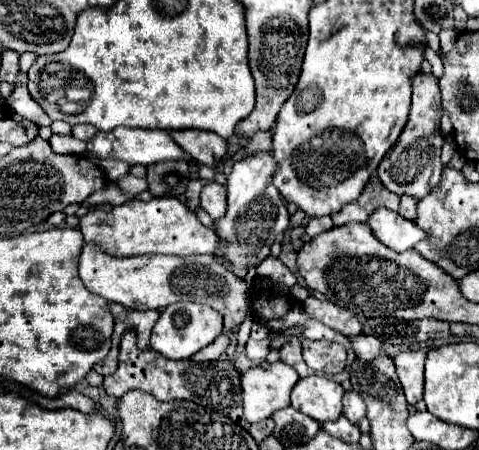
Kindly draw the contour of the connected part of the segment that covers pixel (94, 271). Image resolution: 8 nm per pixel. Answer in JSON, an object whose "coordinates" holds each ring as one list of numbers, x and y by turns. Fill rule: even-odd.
{"coordinates":[[82,248,80,256,80,278,84,286,108,302,118,302,126,308,134,310,158,310,162,312,166,306,174,302,196,302,206,304,220,312,224,316,224,334,234,334,244,324,244,320,252,320,256,324,266,326,270,332,286,334,288,328,294,324,302,324,304,332,302,336,290,336,286,344,280,348,280,360,288,366,292,366,302,378,310,376,312,370,306,366,302,358,302,340,330,340,340,342,348,348,348,362,346,368,340,374,334,374,336,382,348,380,350,366,354,362,354,352,350,350,350,340,324,326,322,322,310,318,302,306,302,302,294,300,290,294,276,294,274,290,260,290,256,286,256,280,250,284,244,278,238,278,230,268,220,264,216,256,204,254,204,256,132,256,132,258,116,258,108,256,104,252,96,252,96,248]]}

